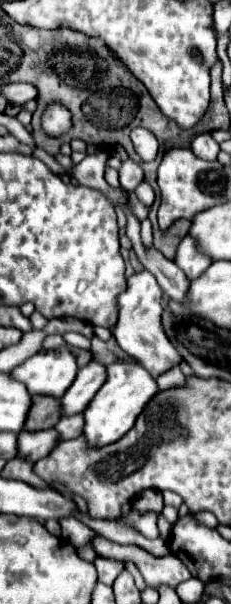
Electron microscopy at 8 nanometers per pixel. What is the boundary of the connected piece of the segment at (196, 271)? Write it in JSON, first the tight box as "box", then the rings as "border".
{"box":[175,235,213,279],"border":[[[187,235],[177,249],[175,263],[185,271],[189,279],[197,279],[207,271],[213,259],[209,259],[209,255],[201,255],[201,251],[197,251],[197,243],[193,243],[193,237]]]}

